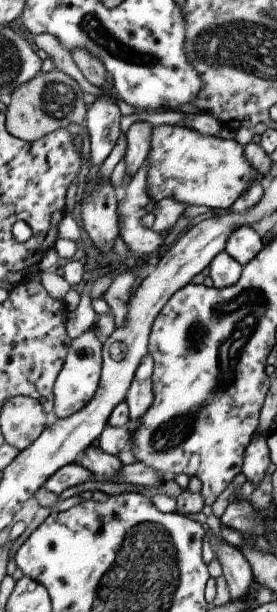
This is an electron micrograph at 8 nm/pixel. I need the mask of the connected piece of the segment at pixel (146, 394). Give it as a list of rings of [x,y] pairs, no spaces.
[[[146,353],[135,369],[132,381],[123,399],[128,413],[128,421],[125,427],[129,431],[129,443],[132,443],[134,427],[138,425],[138,421],[144,415],[144,411],[152,403],[152,370],[153,359],[150,354]]]

